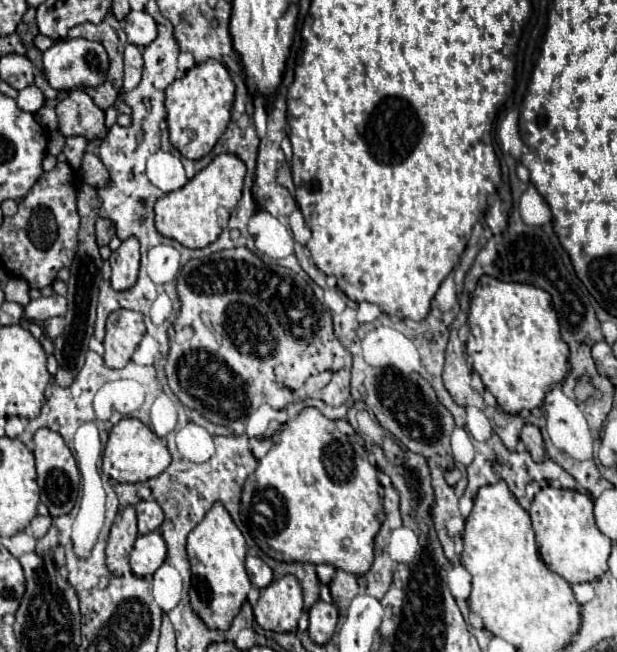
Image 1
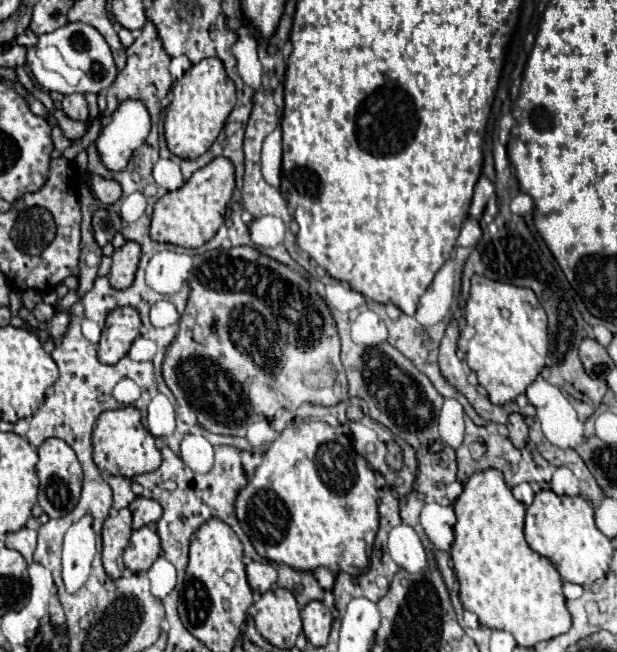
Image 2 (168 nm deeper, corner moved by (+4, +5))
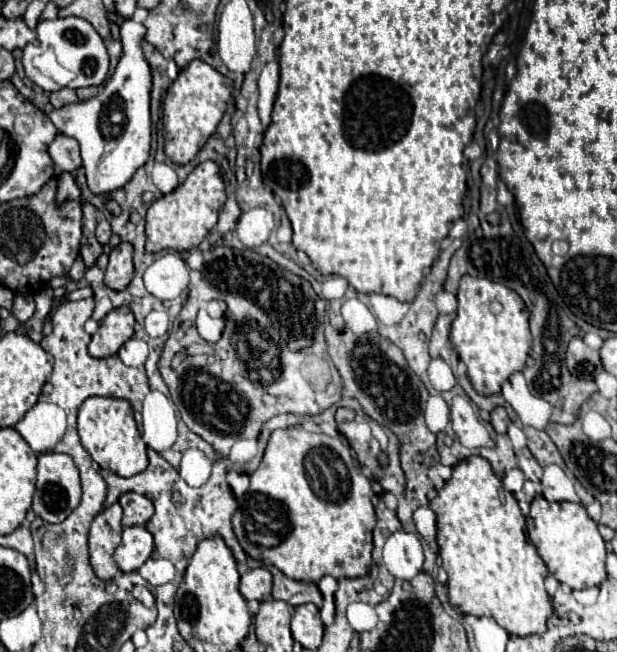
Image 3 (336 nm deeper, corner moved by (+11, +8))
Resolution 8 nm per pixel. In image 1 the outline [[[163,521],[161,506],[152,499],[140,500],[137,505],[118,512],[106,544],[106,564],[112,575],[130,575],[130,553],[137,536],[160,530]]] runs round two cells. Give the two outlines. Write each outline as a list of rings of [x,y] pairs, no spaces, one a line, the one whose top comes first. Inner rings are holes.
[[[152,499],[140,500],[137,505],[134,505],[134,508],[138,522],[138,536],[160,530],[164,521],[164,514],[156,501]]]
[[[129,506],[118,512],[106,544],[106,564],[112,575],[128,576],[132,572],[129,559],[137,536],[136,511],[134,506]]]

